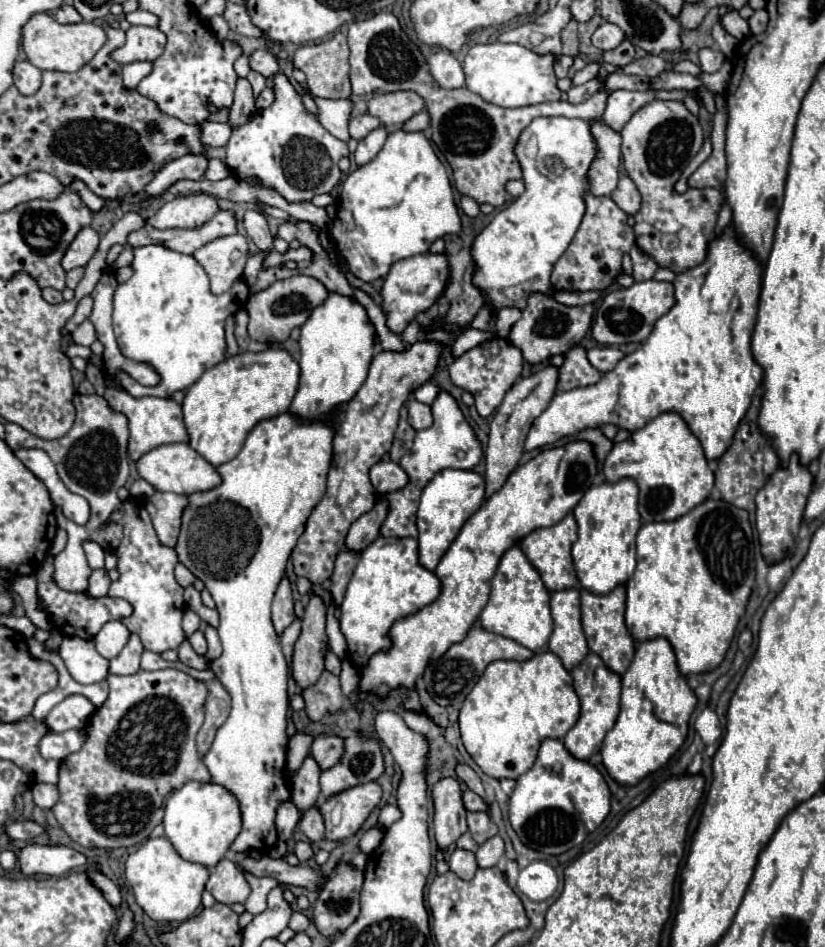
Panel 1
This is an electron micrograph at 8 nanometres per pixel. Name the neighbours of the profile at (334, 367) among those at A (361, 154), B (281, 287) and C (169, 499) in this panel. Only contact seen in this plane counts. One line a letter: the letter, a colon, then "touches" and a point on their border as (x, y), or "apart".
A: apart
B: touches (313, 309)
C: apart

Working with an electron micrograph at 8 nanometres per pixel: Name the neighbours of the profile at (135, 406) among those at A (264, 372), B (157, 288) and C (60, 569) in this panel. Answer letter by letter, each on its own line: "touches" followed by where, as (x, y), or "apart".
A: touches (184, 422)
B: touches (136, 397)
C: touches (127, 423)

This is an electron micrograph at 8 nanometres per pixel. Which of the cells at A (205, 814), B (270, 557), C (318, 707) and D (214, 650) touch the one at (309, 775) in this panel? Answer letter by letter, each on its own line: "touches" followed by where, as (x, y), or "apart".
A: apart
B: touches (290, 787)
C: apart
D: apart

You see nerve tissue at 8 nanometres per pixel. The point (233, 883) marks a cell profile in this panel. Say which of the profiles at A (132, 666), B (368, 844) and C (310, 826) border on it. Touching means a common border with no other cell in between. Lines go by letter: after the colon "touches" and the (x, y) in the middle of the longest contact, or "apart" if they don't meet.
A: apart
B: apart
C: apart

